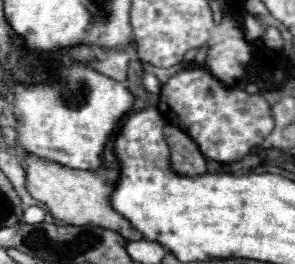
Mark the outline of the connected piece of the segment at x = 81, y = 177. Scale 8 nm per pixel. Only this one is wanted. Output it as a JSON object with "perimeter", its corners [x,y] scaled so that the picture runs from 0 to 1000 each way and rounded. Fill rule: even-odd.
{"perimeter":[[[85,583],[78,598],[78,644],[92,659],[92,727],[139,773],[159,780],[166,811],[241,856],[336,856],[336,864],[376,864],[403,879],[424,909],[478,909],[478,886],[369,780],[369,735],[383,727],[383,705],[403,674],[403,652],[376,636],[329,636],[329,644],[254,644],[227,636],[214,621],[125,598],[112,583]]]}

